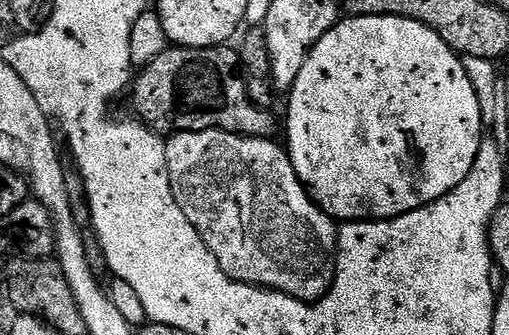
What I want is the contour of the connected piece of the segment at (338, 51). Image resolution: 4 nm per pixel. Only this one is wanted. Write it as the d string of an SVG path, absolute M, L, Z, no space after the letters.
M345 16L336 25L318 39L318 43L308 52L306 64L298 74L298 83L294 83L288 101L288 145L286 152L292 158L292 166L300 181L308 190L309 197L315 201L328 217L337 222L345 221L389 221L392 217L406 215L418 207L426 207L442 195L454 191L466 175L470 175L470 167L474 167L474 159L480 150L482 140L482 122L478 95L474 91L474 83L470 83L470 75L466 71L463 60L452 48L441 39L430 27L405 17L350 17Z

